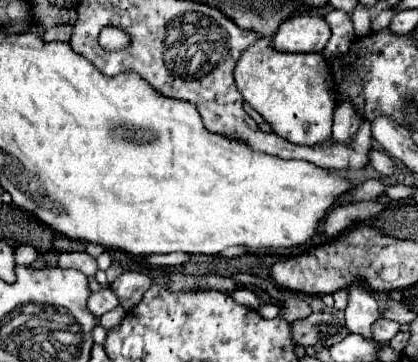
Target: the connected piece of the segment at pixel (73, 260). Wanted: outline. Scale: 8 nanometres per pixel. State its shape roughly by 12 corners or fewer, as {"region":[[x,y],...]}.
{"region":[[63,252],[59,268],[75,268],[85,276],[99,270],[87,252]]}

